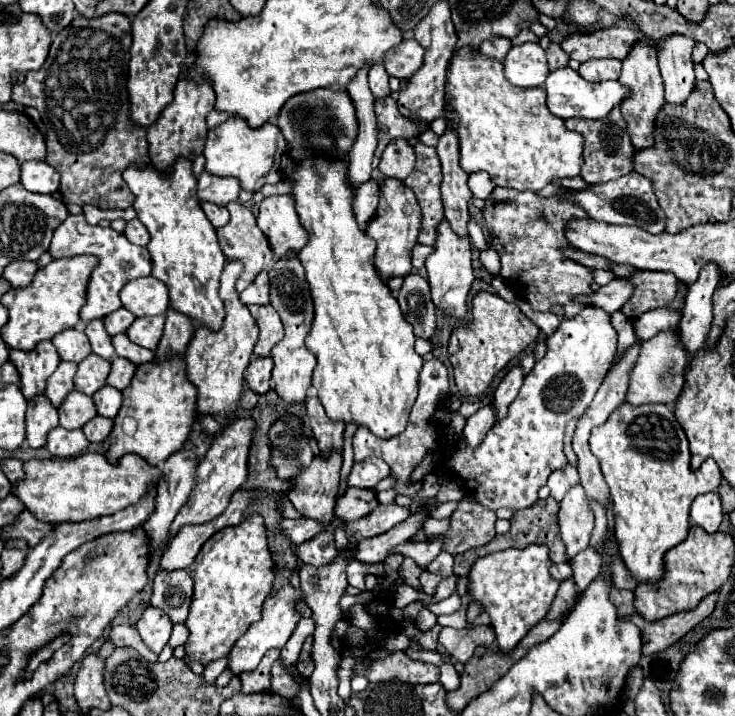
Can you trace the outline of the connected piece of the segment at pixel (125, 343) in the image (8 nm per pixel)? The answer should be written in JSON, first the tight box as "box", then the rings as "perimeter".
{"box":[113,333,153,365],"perimeter":[[[125,333],[113,337],[113,347],[115,347],[119,357],[125,357],[125,359],[129,359],[135,365],[143,365],[143,363],[149,363],[153,359],[153,353],[149,349],[143,349],[139,345],[131,343]]]}

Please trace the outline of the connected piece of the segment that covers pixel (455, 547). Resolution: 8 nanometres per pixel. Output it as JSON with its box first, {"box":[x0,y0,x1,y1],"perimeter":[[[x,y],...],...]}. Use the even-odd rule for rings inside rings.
{"box":[427,499,495,555],"perimeter":[[[461,499],[449,519],[447,533],[429,535],[427,541],[443,539],[443,551],[459,555],[489,543],[495,537],[495,521],[495,511],[483,507],[481,503]]]}

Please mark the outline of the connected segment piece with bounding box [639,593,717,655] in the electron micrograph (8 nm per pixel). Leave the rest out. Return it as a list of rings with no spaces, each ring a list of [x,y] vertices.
[[[717,593],[707,595],[695,609],[673,613],[671,617],[659,621],[645,621],[639,617],[639,629],[643,633],[643,655],[653,655],[675,641],[679,641],[685,633],[689,633],[695,625],[699,625],[707,615],[713,613],[717,603]]]

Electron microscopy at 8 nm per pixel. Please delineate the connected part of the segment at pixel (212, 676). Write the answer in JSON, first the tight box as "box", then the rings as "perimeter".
{"box":[203,655,229,681],"perimeter":[[[225,655],[225,657],[221,657],[221,659],[215,659],[213,663],[209,663],[209,665],[205,667],[205,671],[203,671],[203,677],[205,677],[207,681],[215,681],[227,667],[229,667],[229,655]]]}

